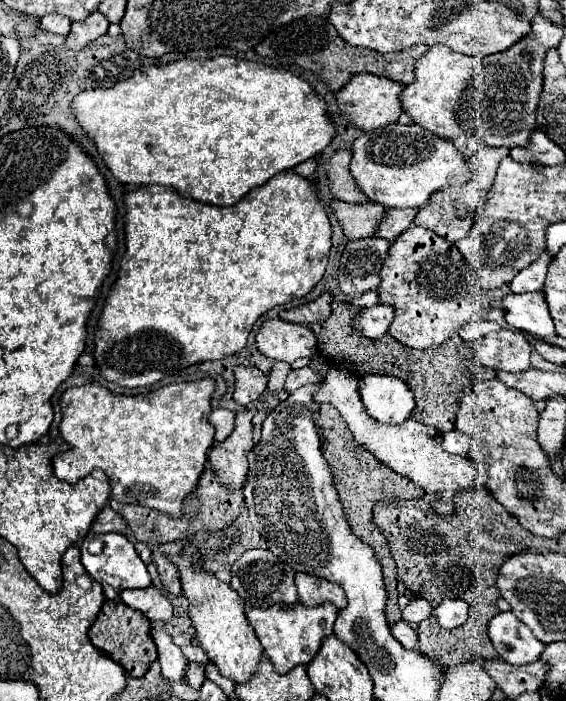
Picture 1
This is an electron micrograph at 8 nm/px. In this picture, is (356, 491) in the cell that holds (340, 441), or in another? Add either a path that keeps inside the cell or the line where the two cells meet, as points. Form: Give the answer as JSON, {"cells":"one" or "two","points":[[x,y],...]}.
{"cells":"one","points":[[342,453],[361,488]]}

